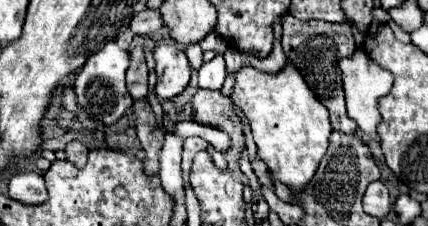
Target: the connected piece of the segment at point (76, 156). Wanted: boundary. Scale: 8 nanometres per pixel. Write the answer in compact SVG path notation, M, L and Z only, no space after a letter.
M71 142L65 148L65 154L67 154L67 160L71 160L75 168L83 168L87 162L87 148L81 142Z

